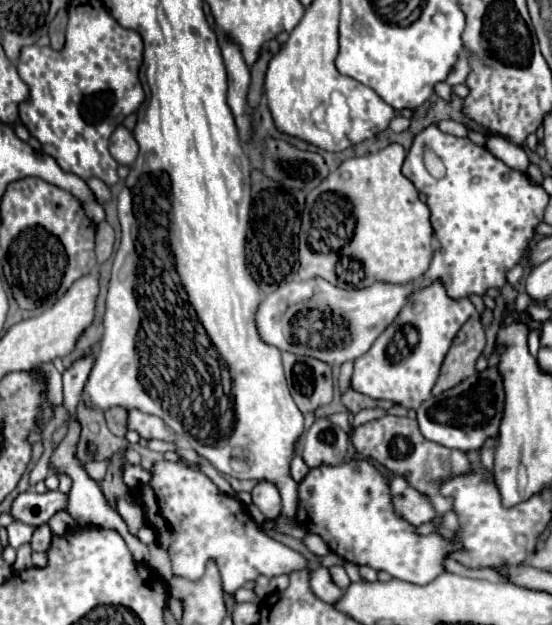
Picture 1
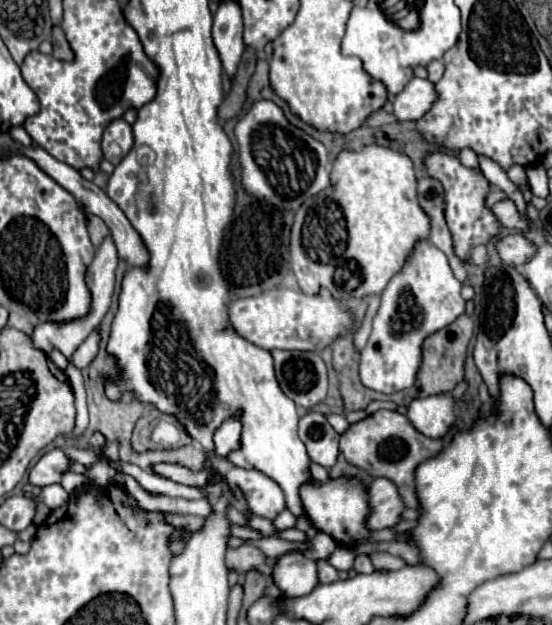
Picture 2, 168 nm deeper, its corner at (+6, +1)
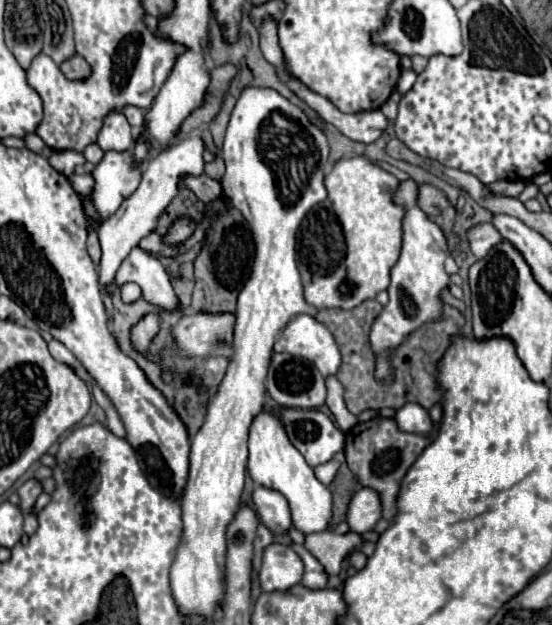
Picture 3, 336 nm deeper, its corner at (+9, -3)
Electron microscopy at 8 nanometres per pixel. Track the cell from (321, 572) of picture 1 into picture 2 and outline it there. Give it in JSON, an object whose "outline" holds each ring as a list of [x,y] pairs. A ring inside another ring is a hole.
{"outline":[[[286,554],[280,556],[272,574],[272,580],[288,598],[306,596],[318,586],[318,570],[316,562],[304,558],[302,554]]]}

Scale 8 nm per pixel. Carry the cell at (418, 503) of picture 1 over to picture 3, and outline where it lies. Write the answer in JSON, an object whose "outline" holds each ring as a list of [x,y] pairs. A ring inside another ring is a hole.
{"outline":[[[361,488],[355,492],[353,502],[349,504],[347,512],[347,524],[353,528],[353,532],[363,534],[373,530],[377,520],[381,518],[381,500],[379,494],[371,488]]]}

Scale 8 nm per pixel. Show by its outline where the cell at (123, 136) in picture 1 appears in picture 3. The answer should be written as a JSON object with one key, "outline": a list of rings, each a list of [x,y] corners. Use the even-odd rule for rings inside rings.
{"outline":[[[111,112],[103,120],[103,126],[97,134],[97,144],[101,150],[129,150],[133,144],[133,134],[123,112]]]}

